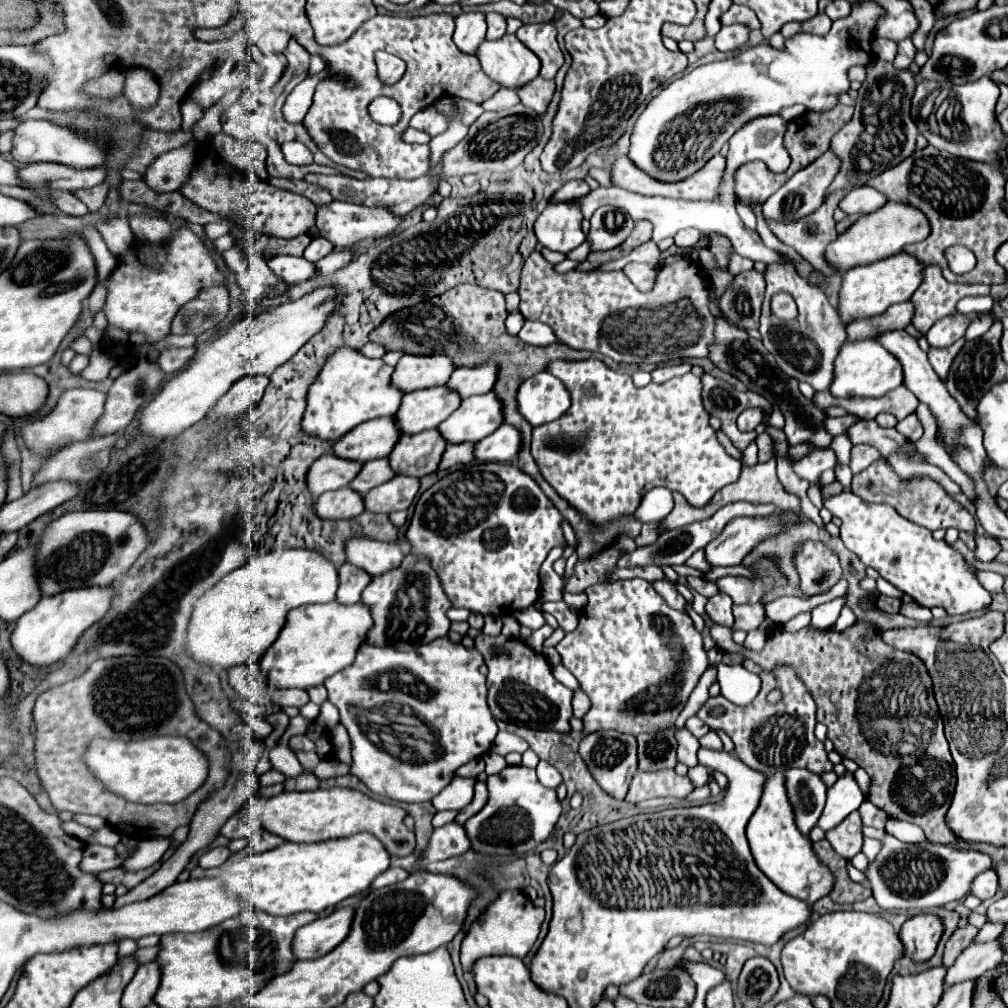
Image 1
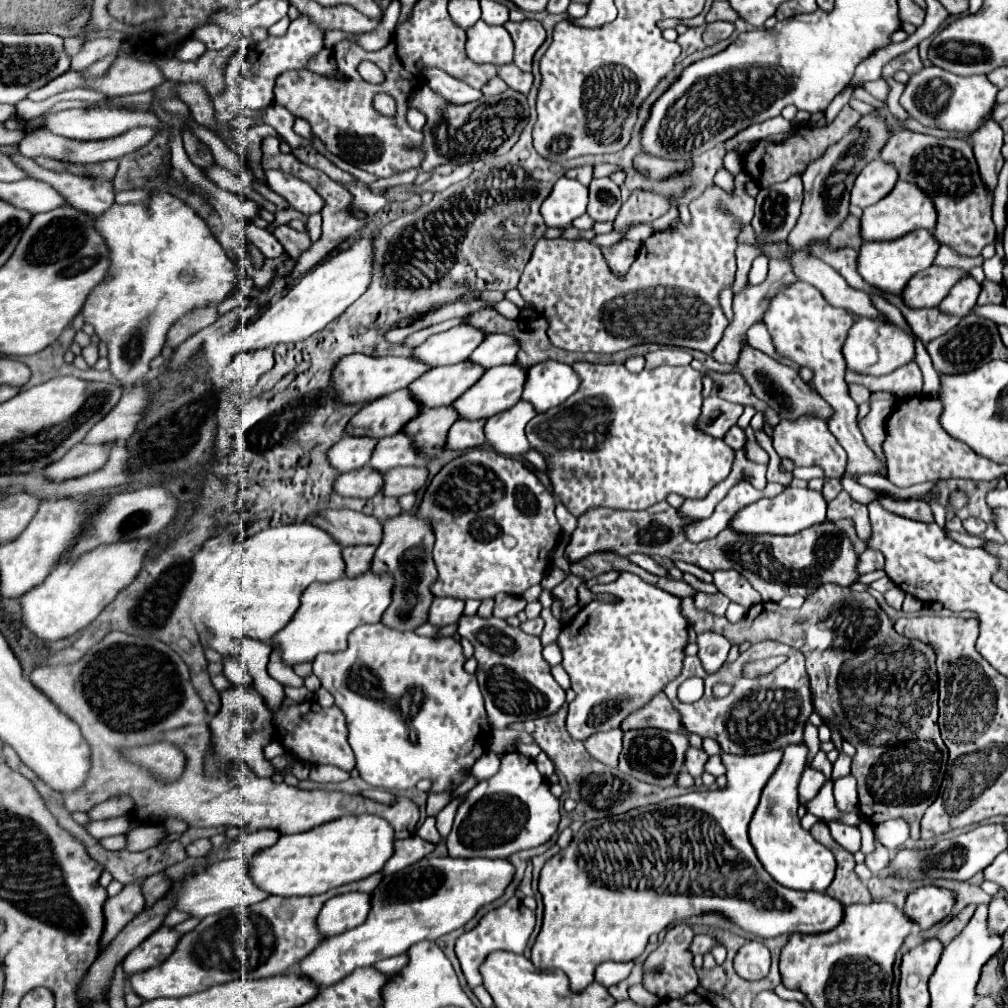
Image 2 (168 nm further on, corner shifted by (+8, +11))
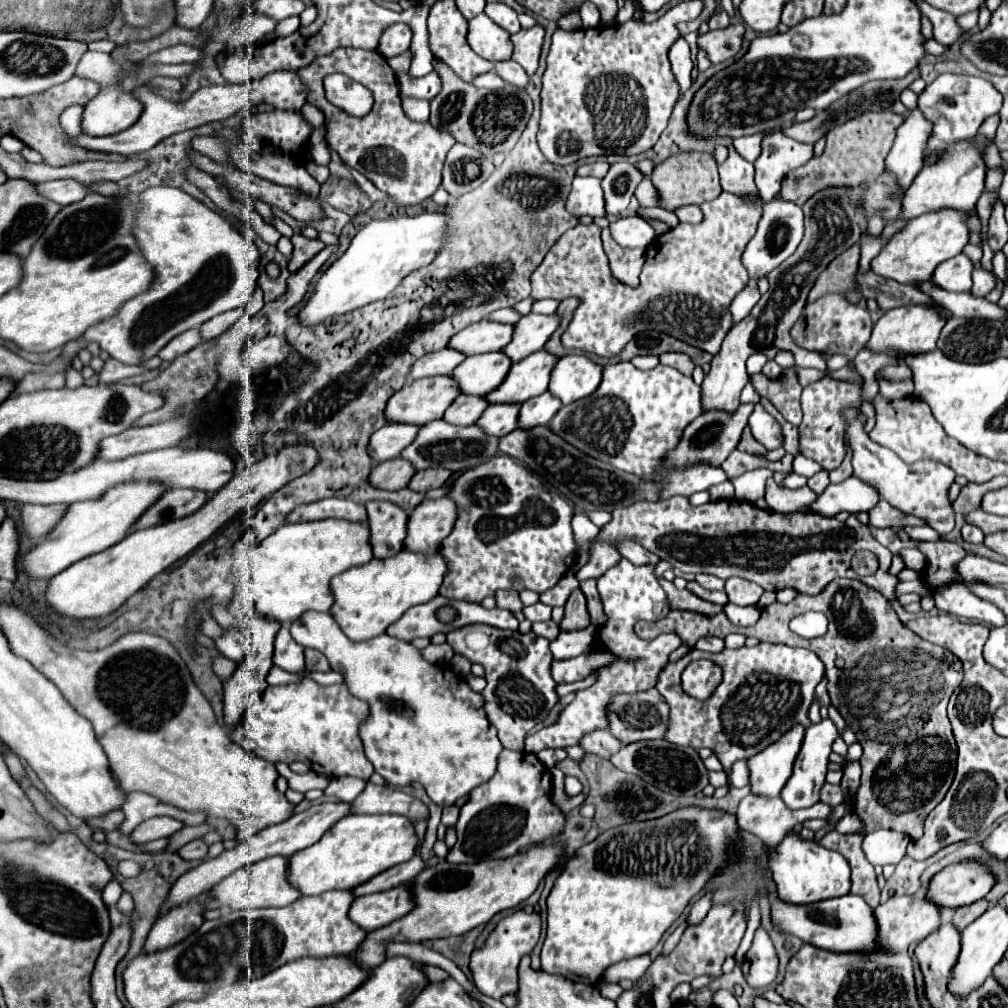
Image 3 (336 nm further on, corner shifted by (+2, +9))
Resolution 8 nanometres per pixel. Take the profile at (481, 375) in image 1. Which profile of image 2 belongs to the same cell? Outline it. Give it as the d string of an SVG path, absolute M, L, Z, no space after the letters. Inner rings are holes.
M488 334L484 338L484 344L480 344L480 348L476 348L476 352L472 352L468 360L488 370L502 364L514 364L516 352L518 352L516 338L508 334Z

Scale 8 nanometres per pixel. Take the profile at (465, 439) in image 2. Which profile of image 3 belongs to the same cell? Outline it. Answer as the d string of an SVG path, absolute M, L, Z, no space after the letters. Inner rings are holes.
M490 404L482 418L478 420L478 426L492 436L506 436L518 426L518 406L522 404Z

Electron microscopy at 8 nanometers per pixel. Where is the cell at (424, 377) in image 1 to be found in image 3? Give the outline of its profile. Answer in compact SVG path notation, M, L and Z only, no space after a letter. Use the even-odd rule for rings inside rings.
M480 320L476 324L466 326L462 332L458 332L450 346L456 350L462 350L466 356L472 354L484 354L502 350L514 334L514 324L502 324L492 320Z

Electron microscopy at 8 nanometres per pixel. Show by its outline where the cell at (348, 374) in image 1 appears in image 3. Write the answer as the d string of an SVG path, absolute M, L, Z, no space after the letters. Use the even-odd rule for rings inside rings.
M442 348L438 352L426 354L420 360L416 360L416 364L412 366L408 378L416 380L416 378L426 378L426 376L450 374L464 358L466 358L466 354L462 354L454 348Z

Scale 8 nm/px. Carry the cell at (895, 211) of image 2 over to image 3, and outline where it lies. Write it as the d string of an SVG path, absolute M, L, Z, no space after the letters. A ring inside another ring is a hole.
M968 140L958 142L946 154L942 154L942 158L938 158L934 164L924 166L920 174L914 178L910 188L904 192L900 220L912 220L916 216L942 208L972 212L976 208L980 194L984 192L984 178L986 178L986 162L982 150Z

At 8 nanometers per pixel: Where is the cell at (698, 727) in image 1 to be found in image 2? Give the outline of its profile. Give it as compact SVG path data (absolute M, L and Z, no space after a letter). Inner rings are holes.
M660 692L642 710L630 714L622 722L622 730L630 728L660 728L660 730L680 730L680 714L672 708L672 702Z

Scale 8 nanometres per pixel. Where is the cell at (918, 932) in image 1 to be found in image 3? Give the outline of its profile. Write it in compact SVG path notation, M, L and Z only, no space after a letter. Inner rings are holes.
M960 862L940 870L928 888L928 898L940 908L960 908L984 898L996 878L978 862Z

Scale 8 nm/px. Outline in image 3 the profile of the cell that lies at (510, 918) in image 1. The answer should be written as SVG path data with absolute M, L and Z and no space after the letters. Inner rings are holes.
M518 910L518 912L510 914L508 918L504 918L494 928L494 932L486 940L484 948L472 952L470 970L472 970L474 984L478 986L478 990L484 996L490 996L490 998L496 998L496 1000L500 1000L506 994L514 994L518 990L518 964L520 964L520 958L524 954L532 952L538 938L540 938L540 916L536 912L526 914L526 912Z

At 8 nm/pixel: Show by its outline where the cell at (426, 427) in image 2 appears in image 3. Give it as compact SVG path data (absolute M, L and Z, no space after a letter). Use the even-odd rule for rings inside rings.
M460 394L452 406L446 410L444 420L456 426L470 426L476 424L478 418L482 416L482 412L488 408L488 402L484 396L468 396L468 394Z

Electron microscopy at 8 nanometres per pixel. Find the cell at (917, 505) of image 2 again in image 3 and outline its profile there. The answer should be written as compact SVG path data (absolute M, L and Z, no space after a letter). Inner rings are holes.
M880 500L870 510L870 526L874 528L900 528L900 526L918 526L924 524L920 518L902 514L898 508L890 506L886 500Z

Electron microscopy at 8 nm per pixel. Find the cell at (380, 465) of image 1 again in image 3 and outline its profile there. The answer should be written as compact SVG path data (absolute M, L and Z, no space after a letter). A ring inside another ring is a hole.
M434 420L418 432L418 438L402 452L402 458L414 462L418 470L424 468L448 468L454 472L466 472L492 456L498 454L498 442L500 438L484 434L482 428L478 426L454 426L444 420Z

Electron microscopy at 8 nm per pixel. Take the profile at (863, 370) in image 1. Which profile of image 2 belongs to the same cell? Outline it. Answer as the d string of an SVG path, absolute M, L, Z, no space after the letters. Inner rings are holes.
M860 318L848 330L848 340L844 342L844 360L846 368L852 372L868 376L884 376L904 366L912 358L914 358L914 338L890 322Z

